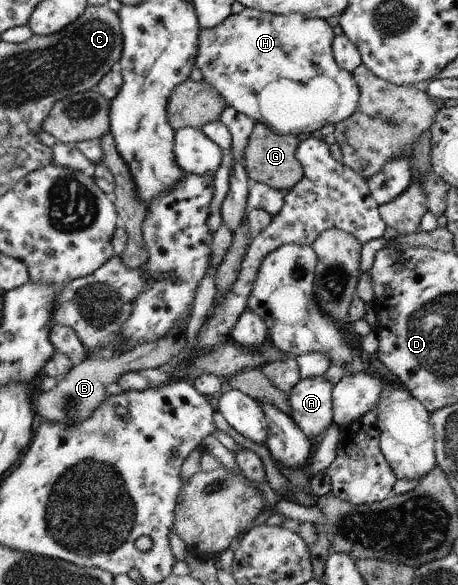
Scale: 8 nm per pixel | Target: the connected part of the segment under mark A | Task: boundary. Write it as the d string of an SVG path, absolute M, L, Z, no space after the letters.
M325 375L299 379L289 392L289 415L312 439L325 435L327 428L334 423L333 392L334 384L331 384Z

